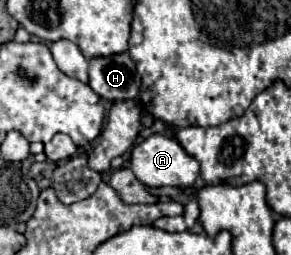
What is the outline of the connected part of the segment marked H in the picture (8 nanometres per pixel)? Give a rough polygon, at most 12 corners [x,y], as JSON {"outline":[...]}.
{"outline":[[128,53],[90,59],[88,85],[104,99],[138,99]]}

